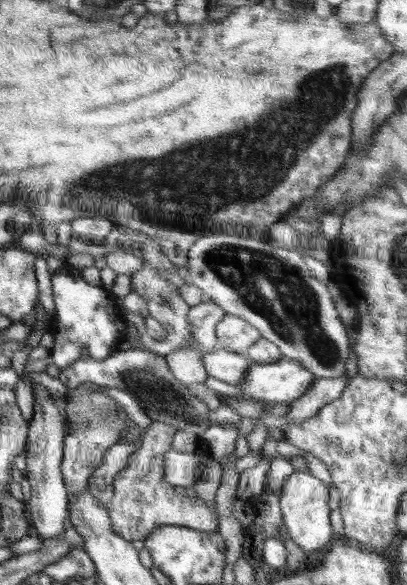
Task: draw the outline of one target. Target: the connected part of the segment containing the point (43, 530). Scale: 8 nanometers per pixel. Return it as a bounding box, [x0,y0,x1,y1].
[27,383,68,540]

